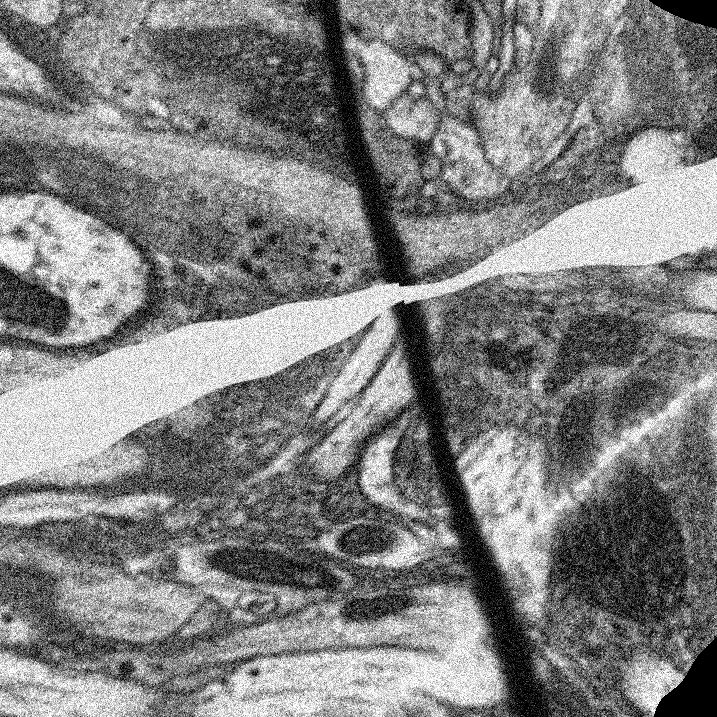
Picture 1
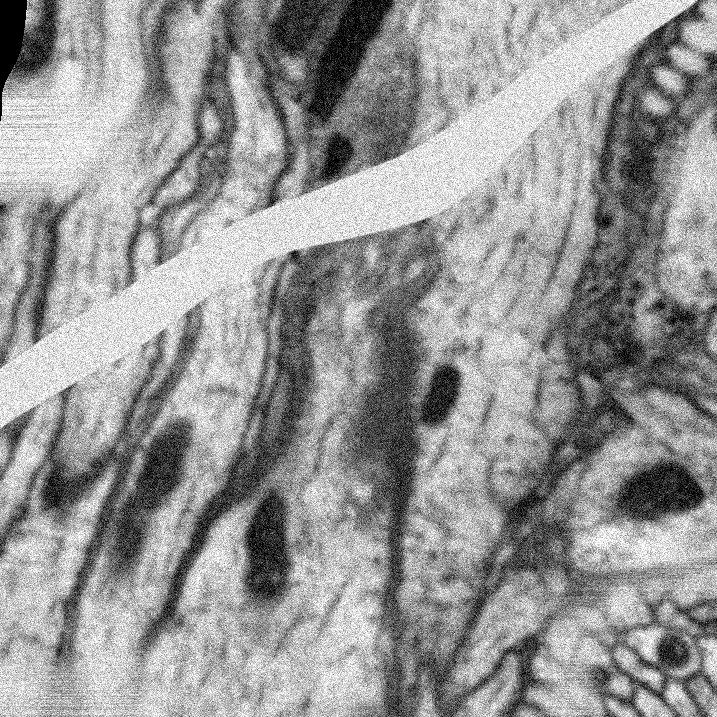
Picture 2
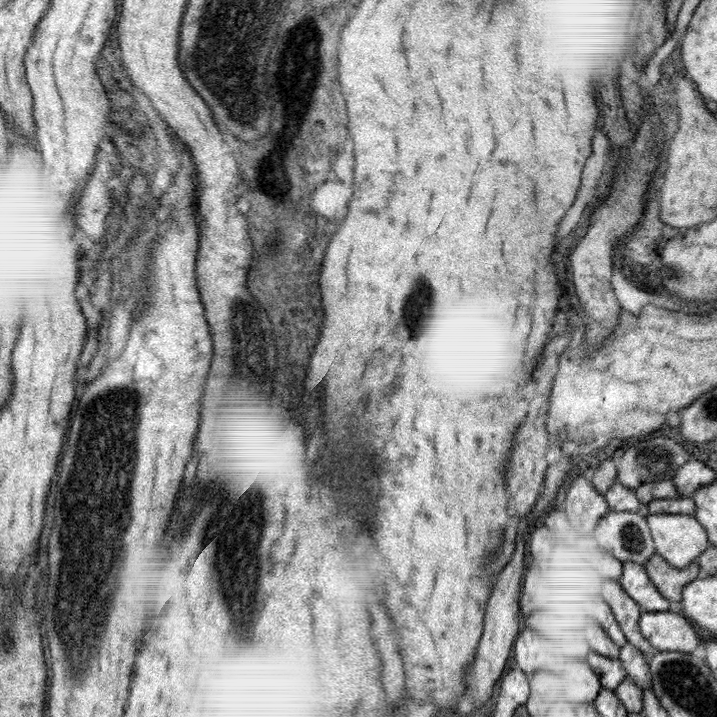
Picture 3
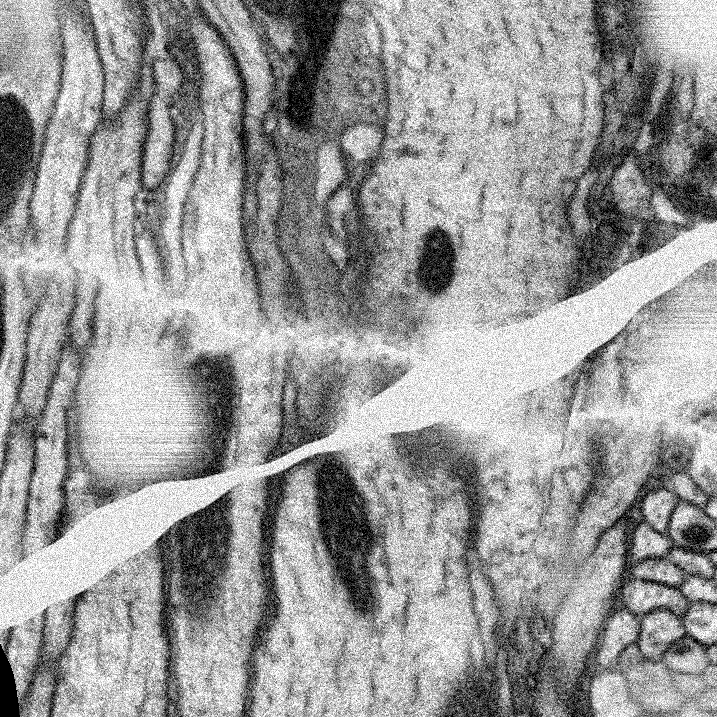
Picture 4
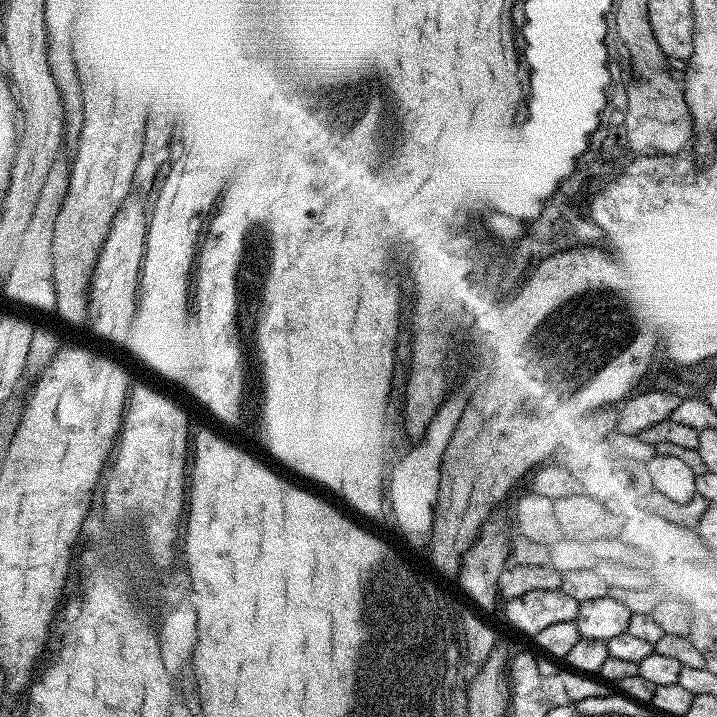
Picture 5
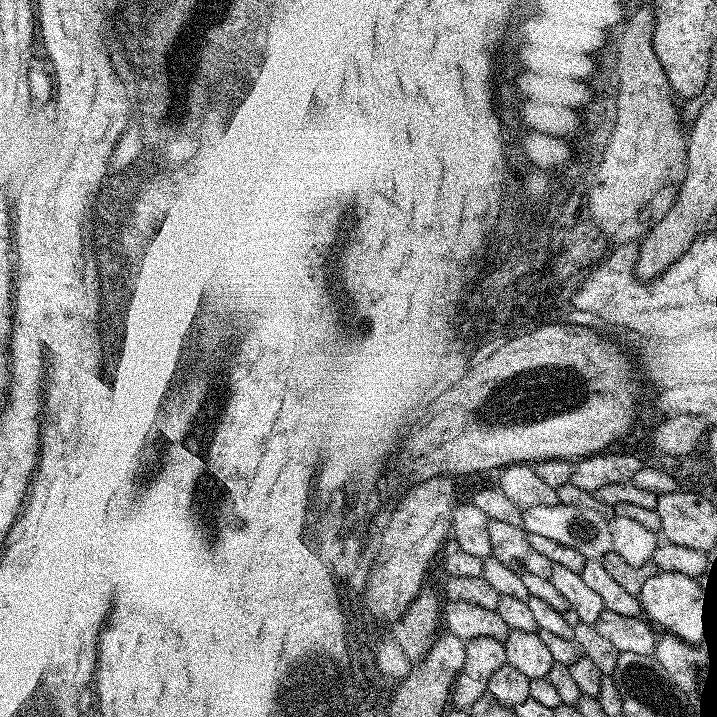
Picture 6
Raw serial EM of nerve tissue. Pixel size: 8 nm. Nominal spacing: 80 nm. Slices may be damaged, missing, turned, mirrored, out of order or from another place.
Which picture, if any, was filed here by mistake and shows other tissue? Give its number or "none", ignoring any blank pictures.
1

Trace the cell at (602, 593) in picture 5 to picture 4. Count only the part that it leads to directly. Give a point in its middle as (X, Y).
(695, 589)

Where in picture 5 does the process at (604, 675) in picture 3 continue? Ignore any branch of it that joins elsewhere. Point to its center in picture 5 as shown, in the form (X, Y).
(643, 602)

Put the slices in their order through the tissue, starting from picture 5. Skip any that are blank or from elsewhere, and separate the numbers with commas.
5, 6, 2, 4, 3

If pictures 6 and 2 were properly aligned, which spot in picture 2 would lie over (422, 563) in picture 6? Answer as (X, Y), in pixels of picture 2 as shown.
(506, 652)

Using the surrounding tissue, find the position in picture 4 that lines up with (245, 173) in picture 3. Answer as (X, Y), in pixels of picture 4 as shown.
(281, 103)

